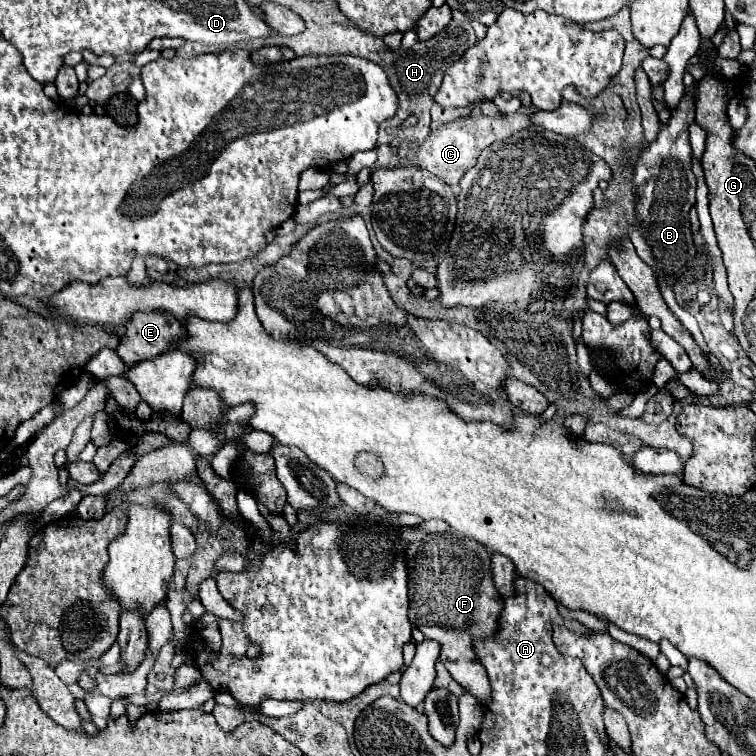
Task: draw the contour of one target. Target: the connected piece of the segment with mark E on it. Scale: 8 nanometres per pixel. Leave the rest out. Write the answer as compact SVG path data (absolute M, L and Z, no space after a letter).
M134 312L132 318L126 324L124 334L120 336L120 344L116 348L116 354L120 360L128 366L134 366L136 362L156 358L158 354L170 350L170 344L184 336L184 326L168 312Z

